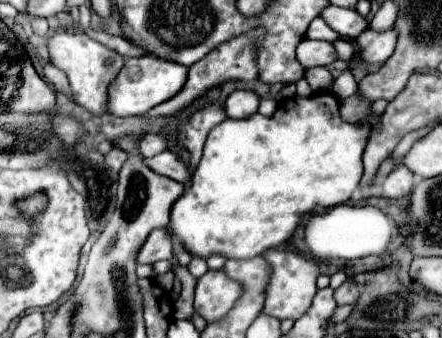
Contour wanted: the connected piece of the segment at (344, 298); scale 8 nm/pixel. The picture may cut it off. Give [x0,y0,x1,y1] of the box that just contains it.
[335,277,359,305]

